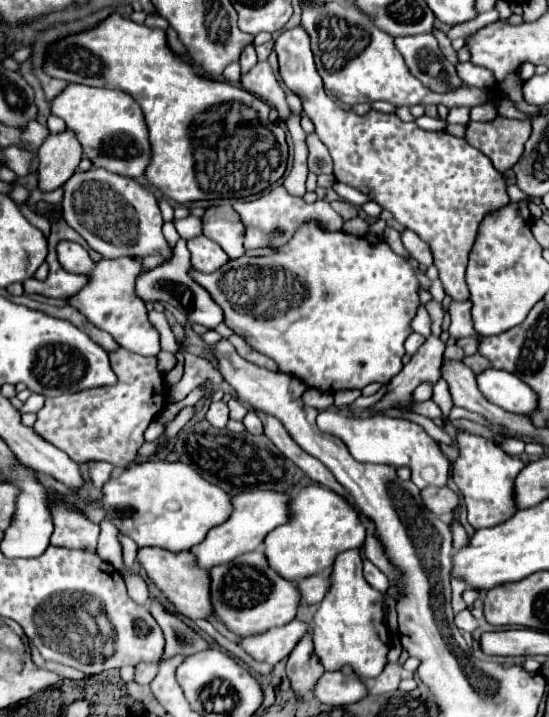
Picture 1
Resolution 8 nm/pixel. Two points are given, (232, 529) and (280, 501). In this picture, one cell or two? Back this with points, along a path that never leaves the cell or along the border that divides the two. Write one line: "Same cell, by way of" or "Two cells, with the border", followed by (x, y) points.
Same cell, by way of (258, 526)

